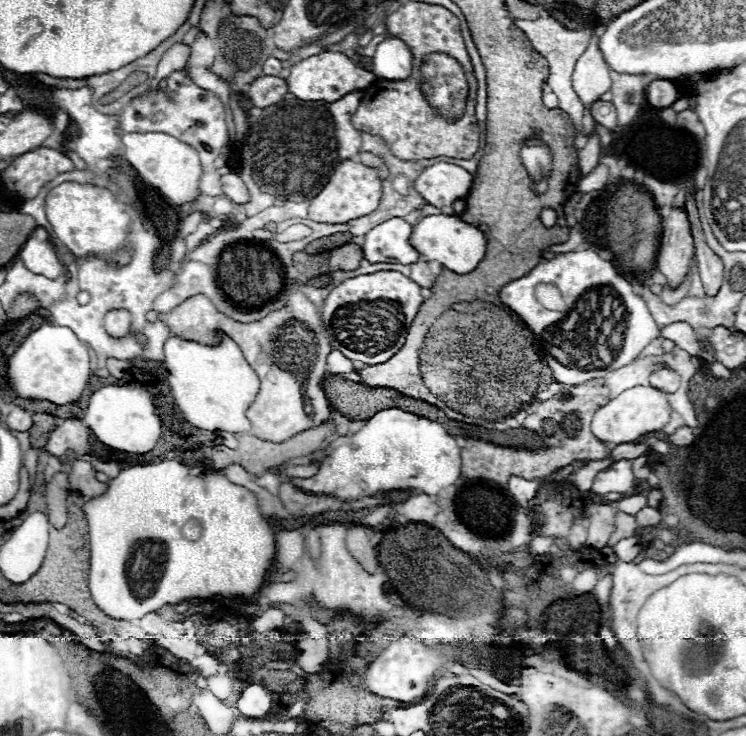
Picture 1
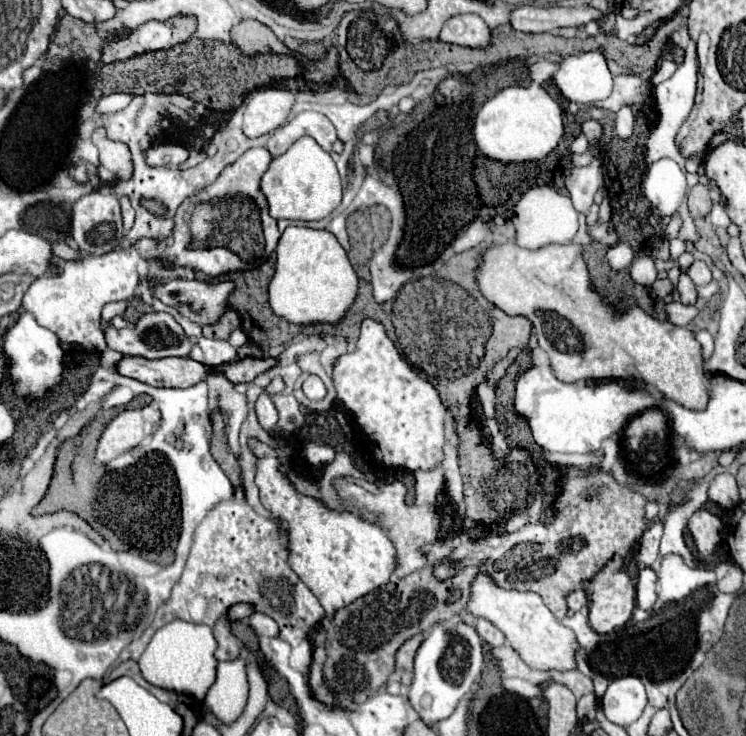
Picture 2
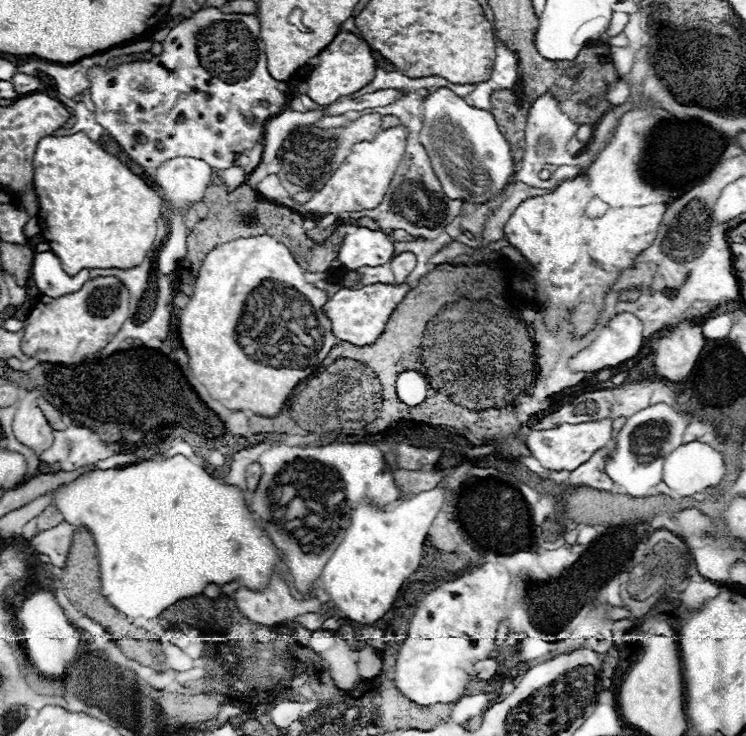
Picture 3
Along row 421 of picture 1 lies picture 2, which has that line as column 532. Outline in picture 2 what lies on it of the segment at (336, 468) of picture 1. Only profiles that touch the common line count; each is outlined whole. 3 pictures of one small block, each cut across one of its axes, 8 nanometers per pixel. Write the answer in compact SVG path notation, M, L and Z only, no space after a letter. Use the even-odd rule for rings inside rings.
M532 366L516 382L516 412L524 416L532 428L536 444L546 452L588 454L600 448L600 442L610 434L622 432L622 422L630 416L654 406L654 398L644 390L626 390L618 382L602 382L588 386L584 382L560 382L546 366Z

